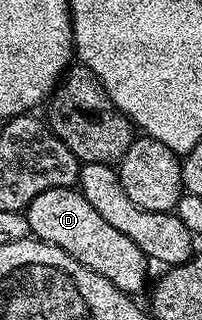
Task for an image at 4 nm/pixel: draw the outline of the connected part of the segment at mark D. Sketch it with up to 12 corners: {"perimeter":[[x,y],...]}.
{"perimeter":[[72,187],[42,191],[26,216],[56,245],[124,293],[150,259]]}

